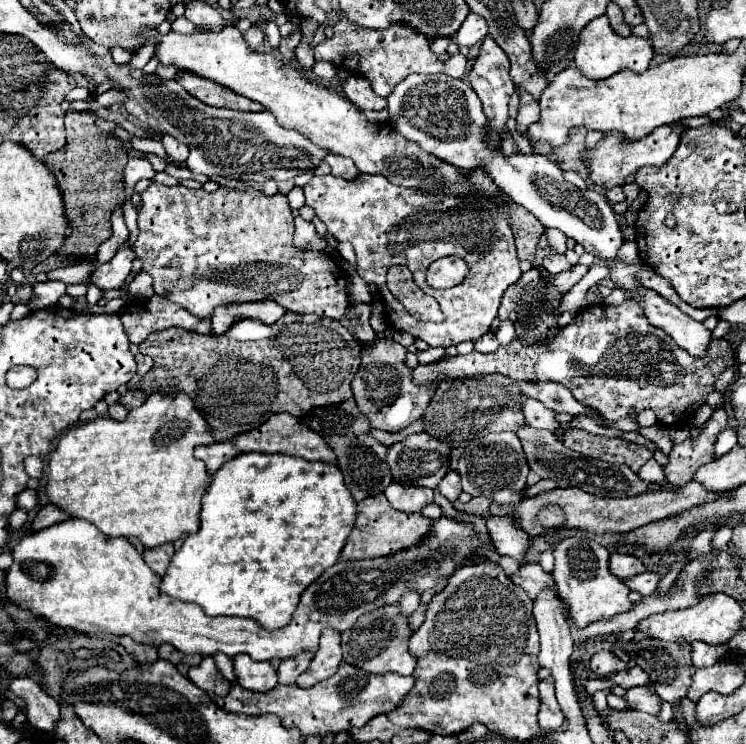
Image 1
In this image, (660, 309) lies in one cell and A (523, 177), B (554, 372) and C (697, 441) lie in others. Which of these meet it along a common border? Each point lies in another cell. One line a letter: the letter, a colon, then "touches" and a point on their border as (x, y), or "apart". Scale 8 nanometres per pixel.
A: touches (636, 291)
B: touches (667, 333)
C: apart

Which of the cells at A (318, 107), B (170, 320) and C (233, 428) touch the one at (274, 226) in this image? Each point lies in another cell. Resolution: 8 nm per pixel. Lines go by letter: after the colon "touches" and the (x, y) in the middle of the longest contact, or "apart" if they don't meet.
A: apart
B: touches (181, 306)
C: touches (313, 313)

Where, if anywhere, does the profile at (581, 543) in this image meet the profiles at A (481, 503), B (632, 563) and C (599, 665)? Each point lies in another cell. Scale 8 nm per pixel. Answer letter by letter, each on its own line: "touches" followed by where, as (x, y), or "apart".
A: apart
B: touches (609, 569)
C: apart

